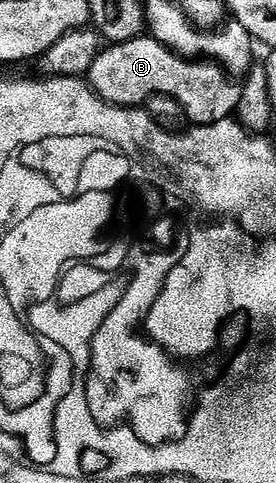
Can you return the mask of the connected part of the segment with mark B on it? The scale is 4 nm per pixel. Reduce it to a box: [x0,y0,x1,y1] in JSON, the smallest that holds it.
[89,35,243,127]

